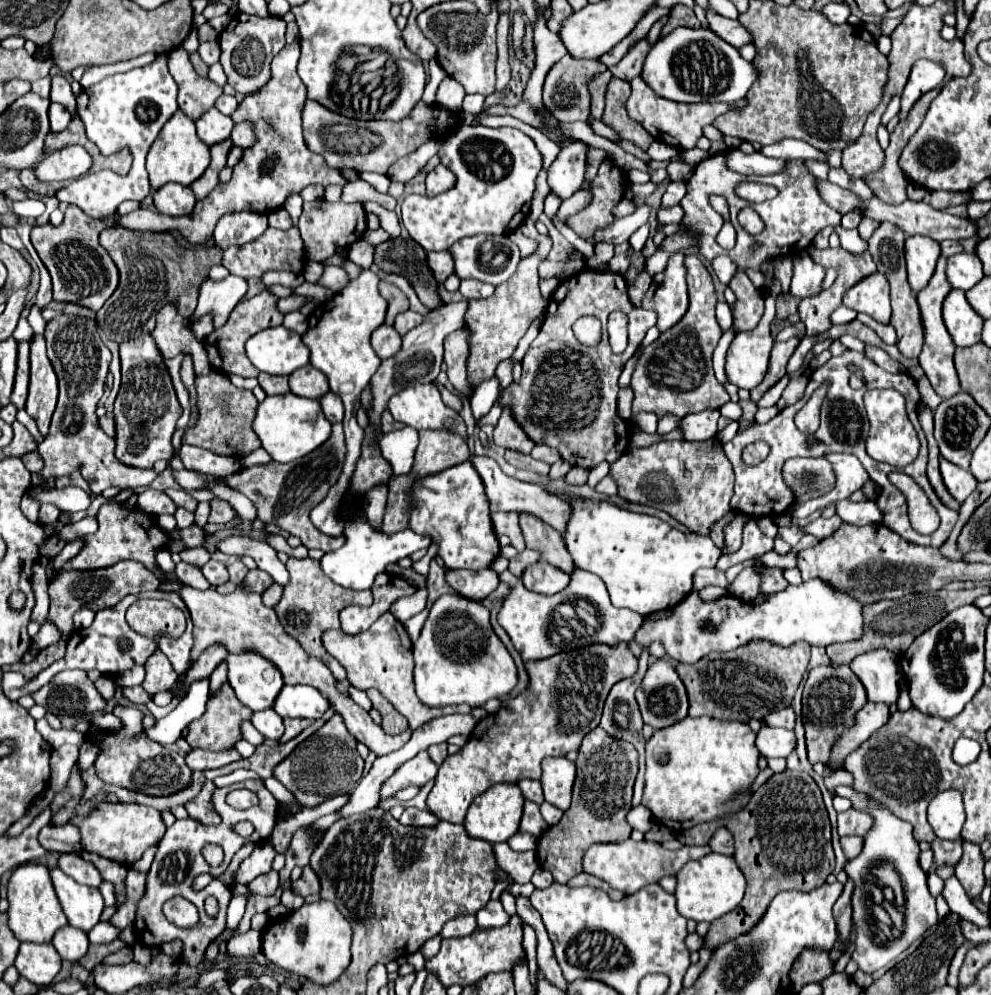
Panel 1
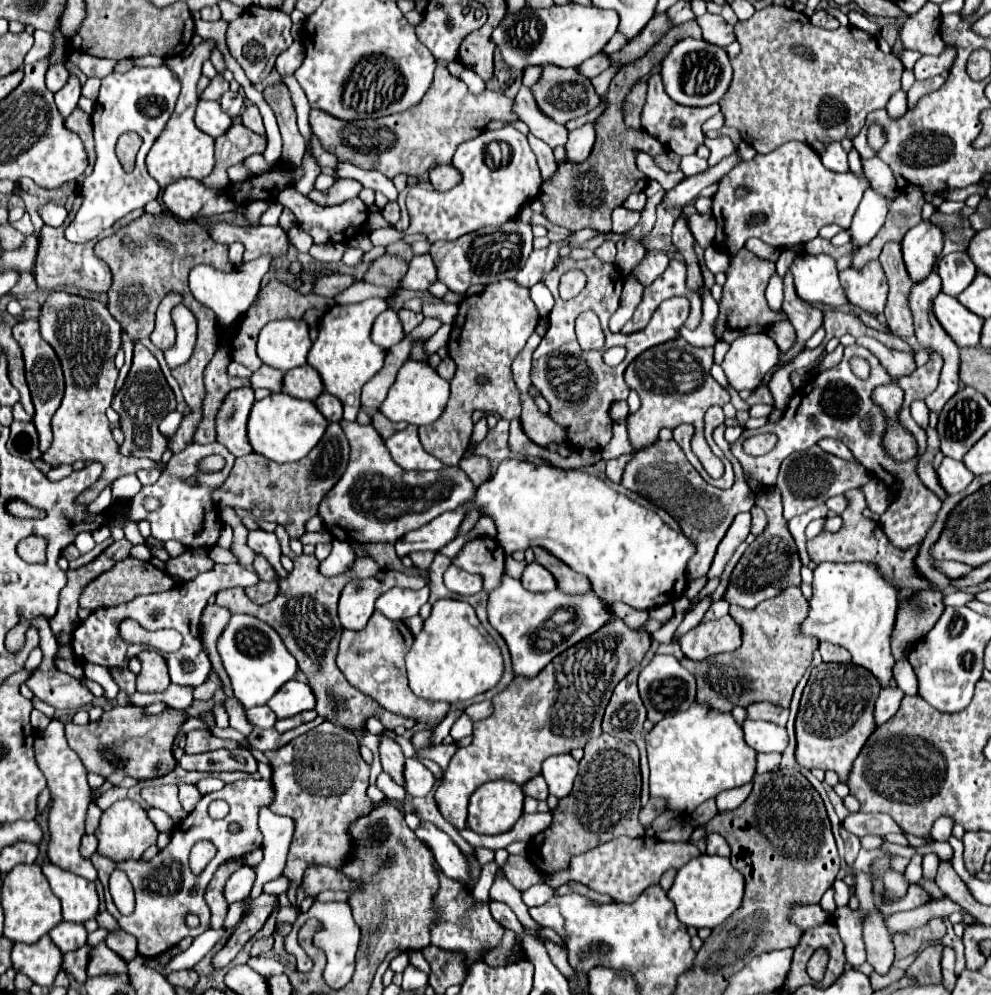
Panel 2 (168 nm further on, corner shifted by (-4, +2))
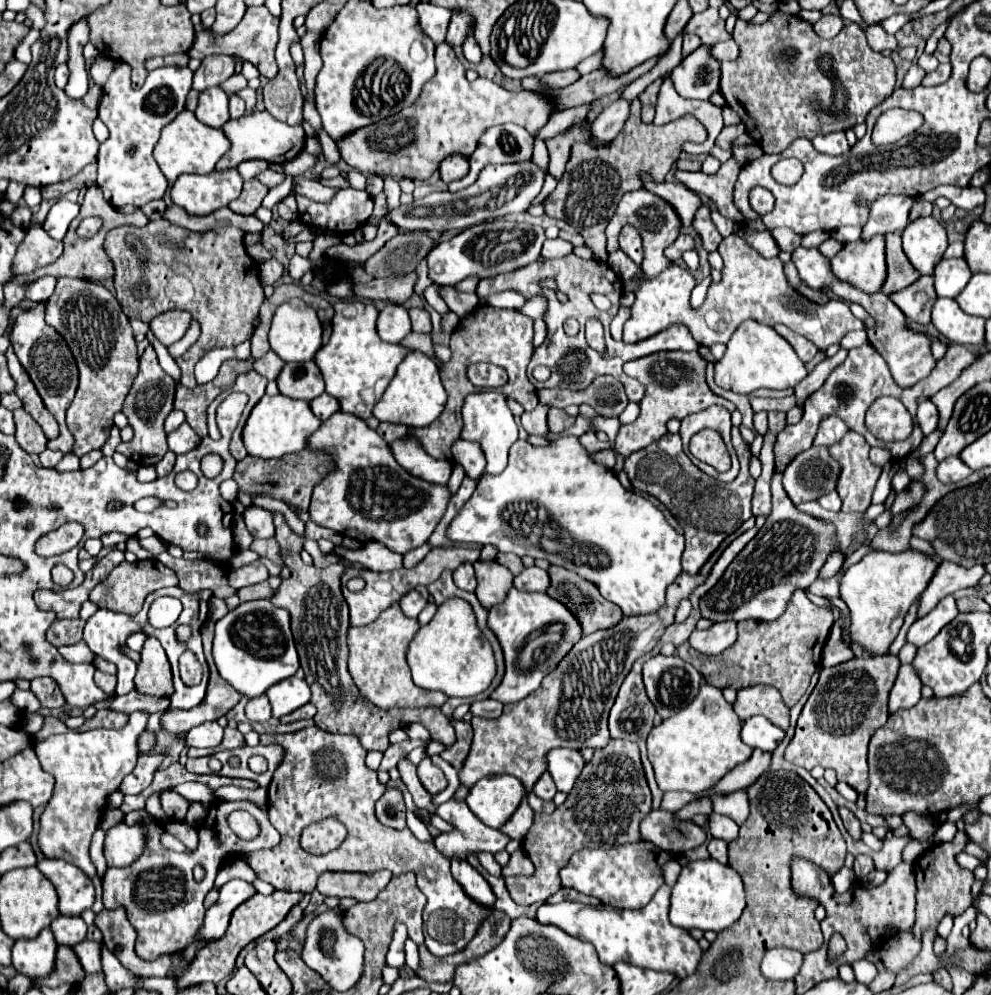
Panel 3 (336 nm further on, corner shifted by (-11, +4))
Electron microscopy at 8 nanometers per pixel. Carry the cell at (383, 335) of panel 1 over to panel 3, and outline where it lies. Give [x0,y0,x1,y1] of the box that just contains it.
[377,304,411,344]

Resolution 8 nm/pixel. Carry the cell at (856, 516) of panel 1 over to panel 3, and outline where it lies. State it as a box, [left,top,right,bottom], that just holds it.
[817,492,841,512]

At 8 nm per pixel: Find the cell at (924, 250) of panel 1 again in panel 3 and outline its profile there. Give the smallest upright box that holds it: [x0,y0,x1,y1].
[903,216,947,274]

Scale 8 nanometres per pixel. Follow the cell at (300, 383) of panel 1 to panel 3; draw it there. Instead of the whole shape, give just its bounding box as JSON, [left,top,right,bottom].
[277,362,325,402]

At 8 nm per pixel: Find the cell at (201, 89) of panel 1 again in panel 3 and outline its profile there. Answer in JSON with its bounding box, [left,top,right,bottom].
[221,74,247,94]

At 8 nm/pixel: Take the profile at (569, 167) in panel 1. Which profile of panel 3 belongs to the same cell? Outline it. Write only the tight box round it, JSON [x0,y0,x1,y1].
[591,100,629,142]

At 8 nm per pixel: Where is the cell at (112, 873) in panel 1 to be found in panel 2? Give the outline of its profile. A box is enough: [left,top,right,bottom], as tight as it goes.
[90,778,272,958]

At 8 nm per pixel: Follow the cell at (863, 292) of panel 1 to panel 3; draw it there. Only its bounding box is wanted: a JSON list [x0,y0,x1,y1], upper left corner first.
[831,236,887,294]

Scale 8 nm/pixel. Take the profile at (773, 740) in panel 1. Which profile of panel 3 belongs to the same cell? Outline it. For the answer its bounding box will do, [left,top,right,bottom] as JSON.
[741,716,785,752]

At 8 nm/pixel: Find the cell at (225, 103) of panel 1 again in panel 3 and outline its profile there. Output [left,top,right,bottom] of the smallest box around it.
[229,94,245,118]

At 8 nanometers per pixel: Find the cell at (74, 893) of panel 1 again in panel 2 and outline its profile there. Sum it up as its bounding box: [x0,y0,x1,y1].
[42,862,98,922]

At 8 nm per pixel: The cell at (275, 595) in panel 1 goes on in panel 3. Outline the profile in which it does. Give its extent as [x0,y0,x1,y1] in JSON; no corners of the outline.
[239,582,273,602]

